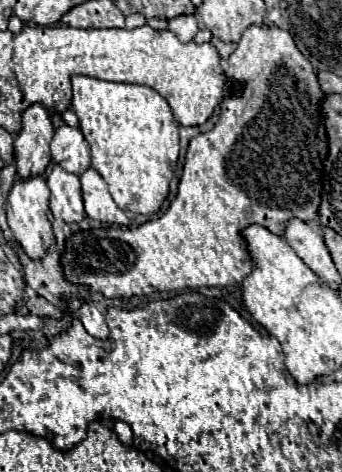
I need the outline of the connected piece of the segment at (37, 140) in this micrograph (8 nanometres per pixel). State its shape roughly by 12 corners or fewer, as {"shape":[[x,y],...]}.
{"shape":[[32,104],[16,136],[18,178],[50,164],[54,128],[48,110]]}

